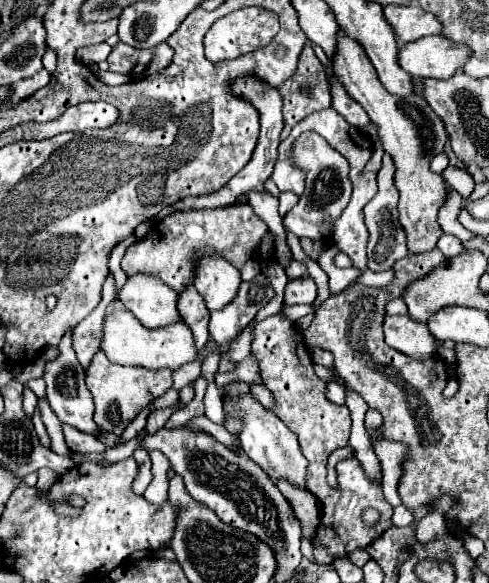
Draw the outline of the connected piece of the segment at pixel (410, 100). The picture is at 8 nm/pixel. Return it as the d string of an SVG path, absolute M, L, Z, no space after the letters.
M342 28L336 34L336 54L334 54L334 70L336 78L348 92L352 100L356 100L370 120L378 128L378 144L392 156L396 166L394 184L400 190L400 224L406 230L408 236L408 252L418 254L432 250L442 234L442 228L438 224L438 210L448 198L448 184L440 174L434 174L430 170L430 160L442 152L448 134L444 130L442 120L434 114L434 110L428 106L424 98L406 96L406 98L394 98L386 92L382 82L378 80L378 74L374 66L370 64L370 58L366 58L366 52L354 42L352 38L346 38L342 34Z

